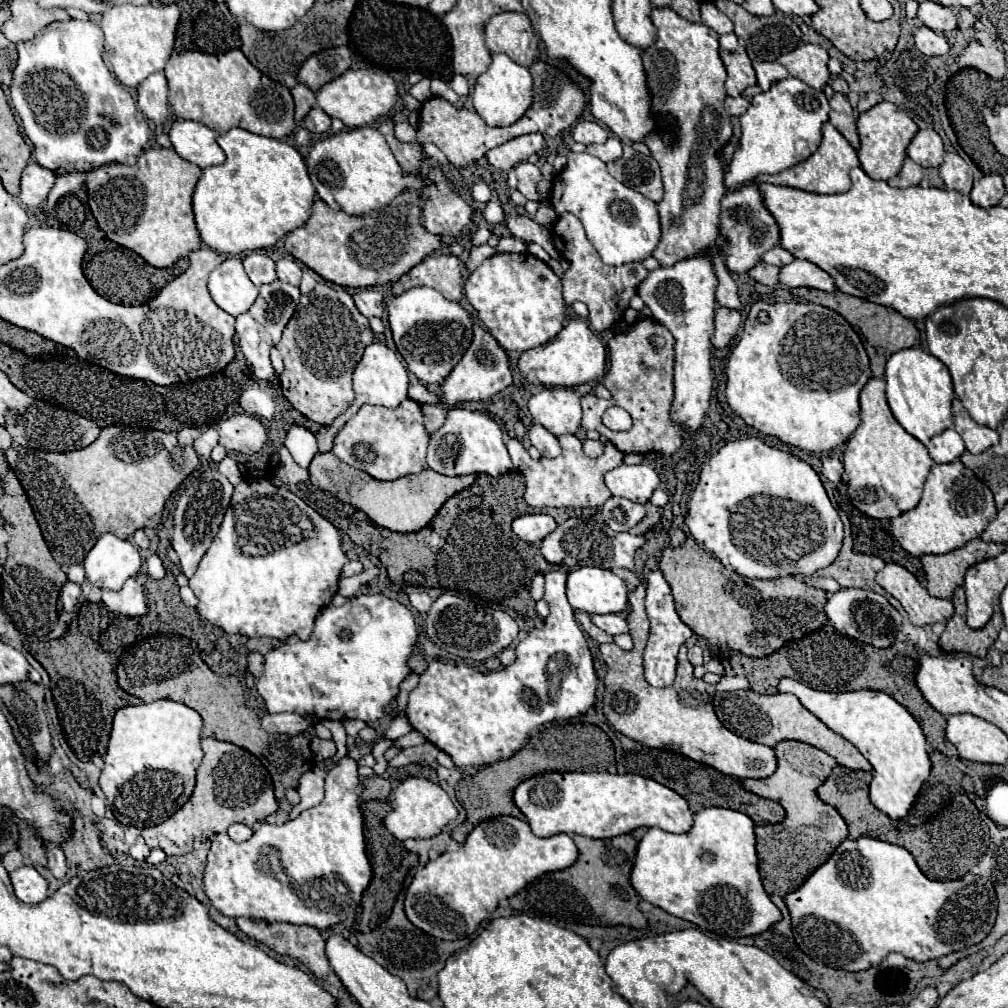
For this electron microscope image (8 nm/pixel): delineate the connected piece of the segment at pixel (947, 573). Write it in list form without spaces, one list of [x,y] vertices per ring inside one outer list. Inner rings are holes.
[[[982,538],[970,540],[966,546],[940,554],[922,556],[922,568],[926,572],[926,590],[936,598],[952,598],[952,592],[964,584],[964,574],[970,566],[996,556],[998,546],[988,544]]]

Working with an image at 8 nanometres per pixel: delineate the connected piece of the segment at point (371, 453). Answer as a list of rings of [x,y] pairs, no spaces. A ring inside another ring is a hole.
[[[404,400],[398,408],[390,410],[384,406],[364,404],[334,436],[332,454],[370,474],[376,480],[396,480],[406,474],[418,474],[426,468],[426,448],[428,434],[424,432],[424,420],[420,404],[414,400]]]

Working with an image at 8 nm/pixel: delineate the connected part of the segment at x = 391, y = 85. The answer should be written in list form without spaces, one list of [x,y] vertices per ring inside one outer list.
[[[376,68],[348,70],[344,76],[328,82],[320,92],[316,92],[318,106],[332,118],[342,120],[348,128],[360,128],[374,124],[378,118],[386,116],[398,100],[396,82],[385,70]]]

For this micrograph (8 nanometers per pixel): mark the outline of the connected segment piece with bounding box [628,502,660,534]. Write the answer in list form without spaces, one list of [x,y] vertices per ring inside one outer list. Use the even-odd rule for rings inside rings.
[[[650,502],[646,504],[646,516],[634,526],[634,528],[630,528],[628,532],[630,534],[644,534],[648,528],[652,528],[656,522],[660,522],[660,508],[656,508],[656,506],[652,506]]]

